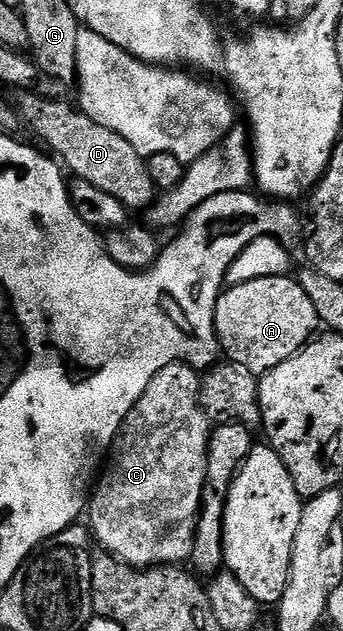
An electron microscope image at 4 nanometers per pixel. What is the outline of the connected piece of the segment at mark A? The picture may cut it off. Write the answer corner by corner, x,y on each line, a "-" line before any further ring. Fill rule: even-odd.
287,275
228,287
216,302
216,336
221,352
231,362
246,365
257,377
297,355
317,334
316,327
318,316
310,297
295,278

